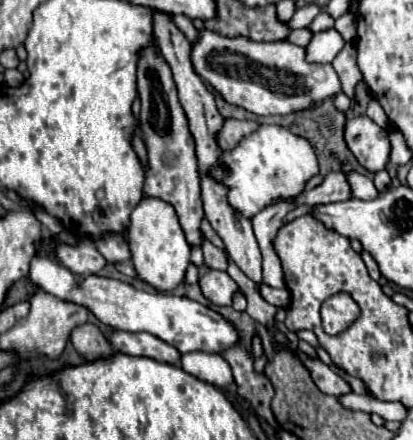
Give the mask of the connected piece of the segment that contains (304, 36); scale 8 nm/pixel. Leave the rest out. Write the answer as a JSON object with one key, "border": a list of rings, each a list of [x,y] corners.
{"border":[[[299,28],[299,30],[293,30],[287,40],[293,44],[299,44],[299,46],[307,46],[311,42],[311,38],[313,38],[313,32],[309,28]]]}

